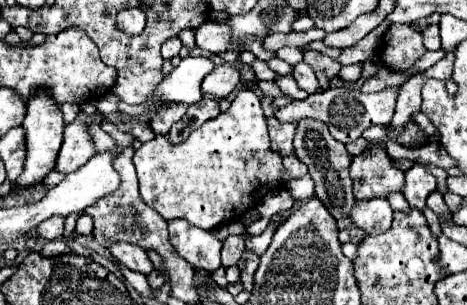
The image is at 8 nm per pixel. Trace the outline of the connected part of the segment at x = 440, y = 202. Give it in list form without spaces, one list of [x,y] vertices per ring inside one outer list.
[[[432,191],[432,193],[428,195],[426,205],[428,205],[436,215],[450,215],[448,207],[444,205],[444,199],[442,199],[442,193],[440,193],[440,191]]]

